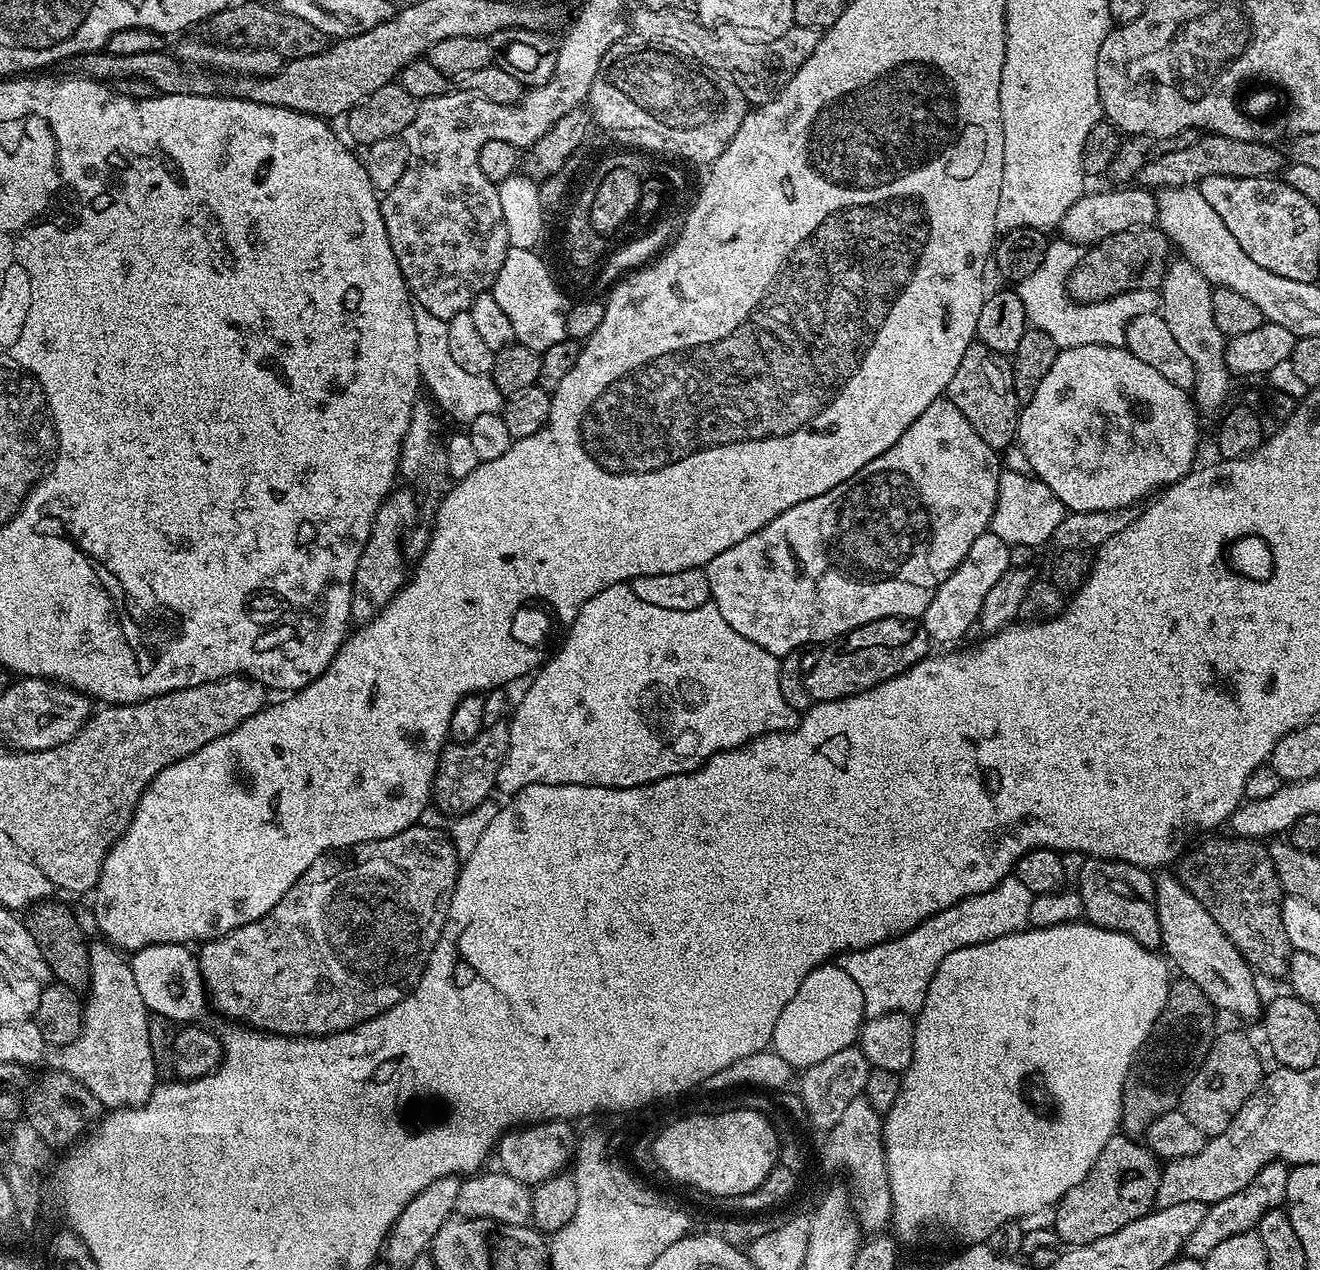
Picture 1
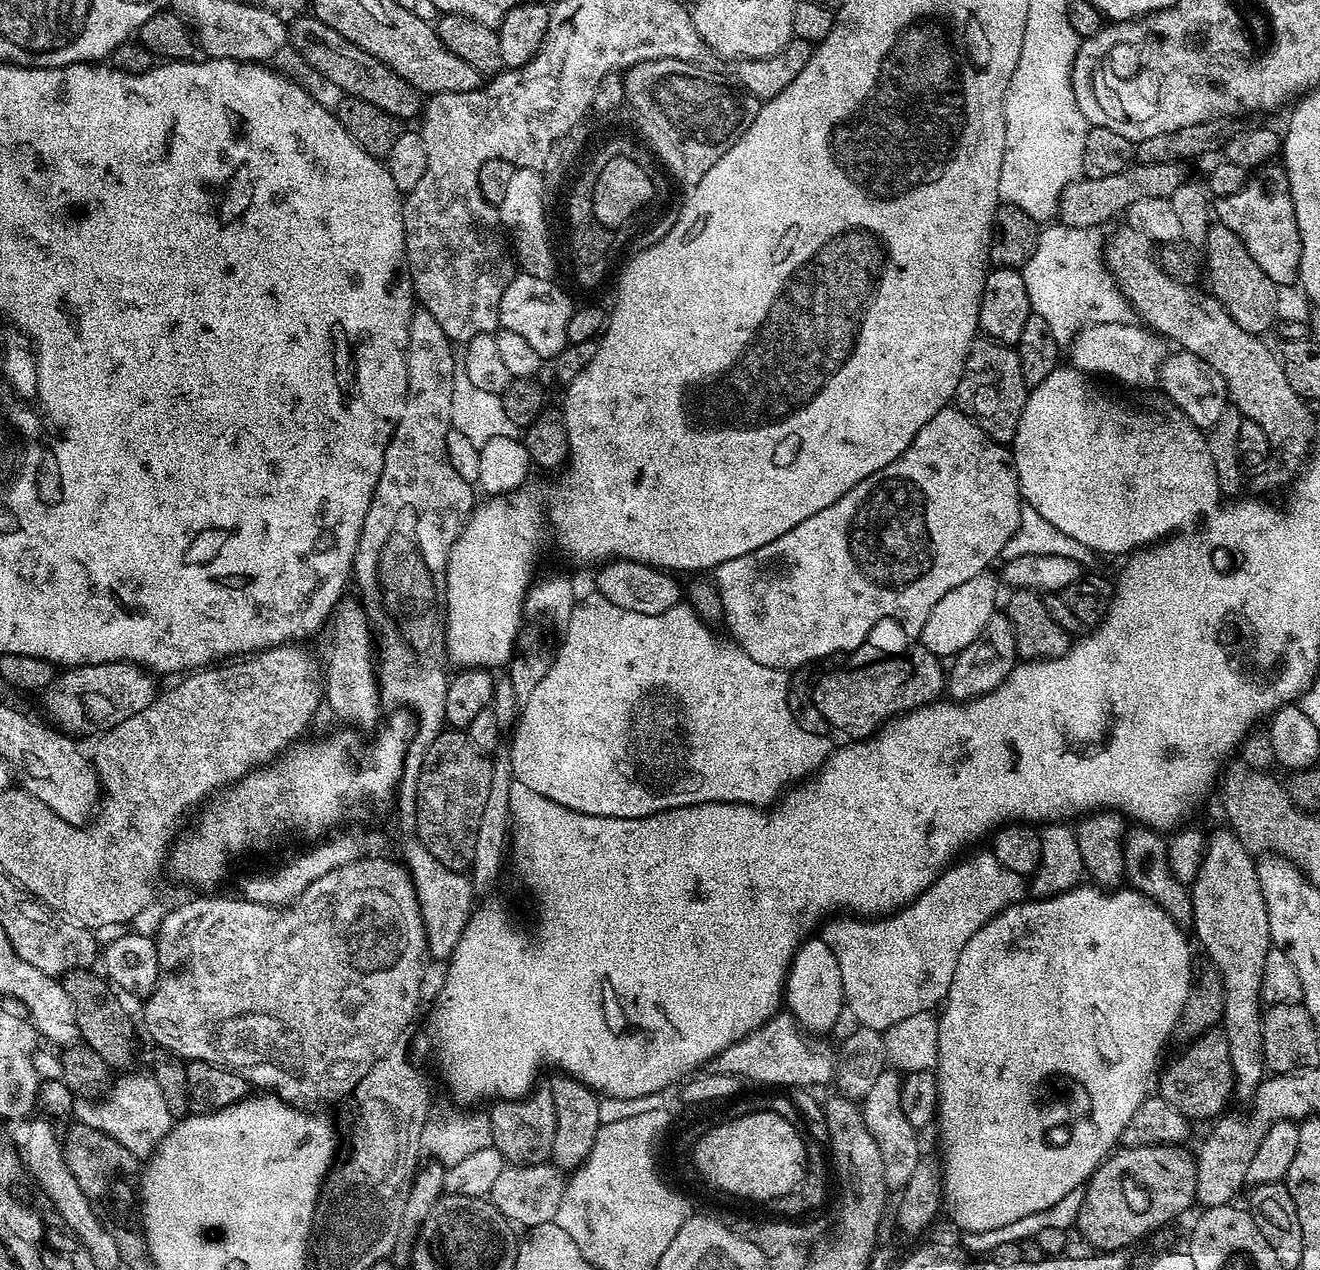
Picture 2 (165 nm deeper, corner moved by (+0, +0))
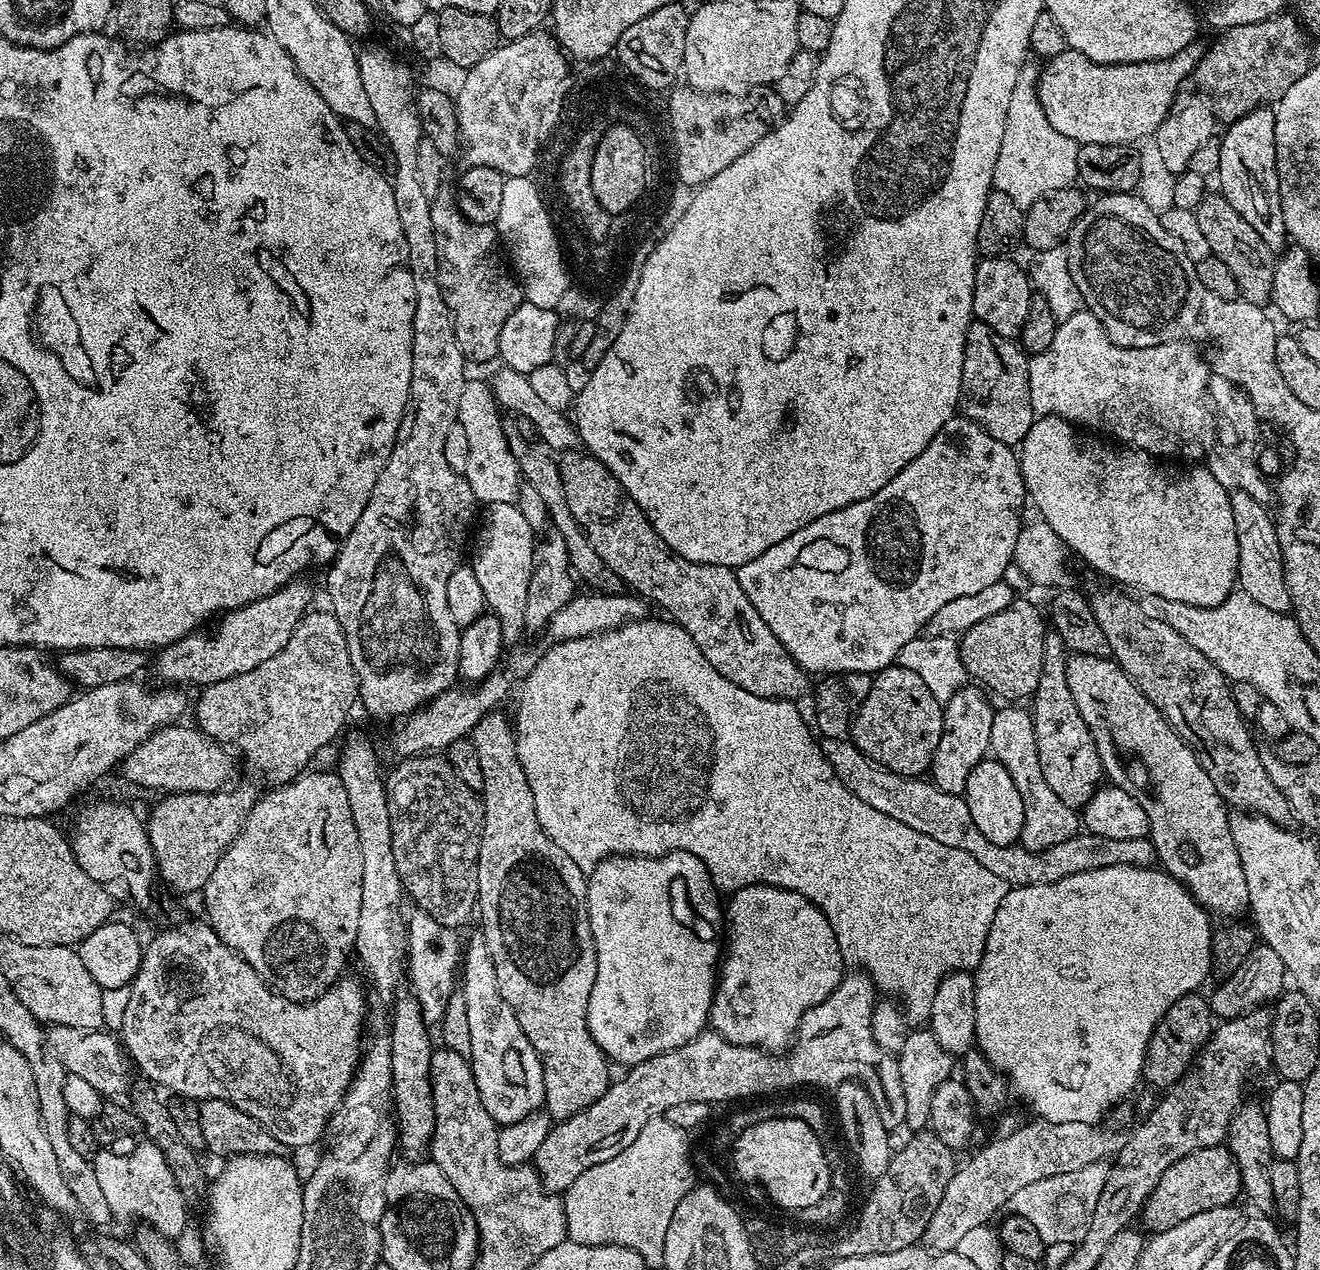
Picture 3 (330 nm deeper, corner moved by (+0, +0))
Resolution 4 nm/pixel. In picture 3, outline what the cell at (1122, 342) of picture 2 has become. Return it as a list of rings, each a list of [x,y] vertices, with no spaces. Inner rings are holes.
[[[1087,310],[1075,312],[1074,314],[1070,314],[1070,318],[1059,321],[1057,333],[1054,334],[1054,342],[1029,359],[1028,377],[1030,378],[1030,402],[1032,403],[1032,411],[1037,417],[1057,416],[1063,420],[1069,420],[1071,424],[1075,424],[1081,429],[1091,430],[1096,434],[1103,434],[1105,437],[1115,441],[1117,445],[1138,452],[1147,452],[1149,456],[1157,458],[1180,456],[1183,452],[1190,451],[1199,442],[1200,435],[1208,428],[1208,408],[1210,410],[1208,381],[1210,377],[1210,364],[1205,357],[1204,360],[1200,357],[1199,351],[1201,352],[1201,349],[1195,343],[1182,340],[1166,342],[1158,346],[1142,346],[1141,348],[1118,346],[1108,337],[1106,330],[1102,326],[1102,322],[1098,322],[1098,318],[1094,318],[1092,312]]]

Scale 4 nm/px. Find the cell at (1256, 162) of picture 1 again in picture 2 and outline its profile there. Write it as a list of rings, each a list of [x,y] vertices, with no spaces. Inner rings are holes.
[[[1133,162],[1127,168],[1121,170],[1118,174],[1107,175],[1106,178],[1088,178],[1083,177],[1075,180],[1072,184],[1066,186],[1066,190],[1060,195],[1060,211],[1058,213],[1059,223],[1066,226],[1078,226],[1079,228],[1100,228],[1104,226],[1111,216],[1127,213],[1134,202],[1142,198],[1171,198],[1174,190],[1185,183],[1183,167],[1180,164],[1141,164]]]

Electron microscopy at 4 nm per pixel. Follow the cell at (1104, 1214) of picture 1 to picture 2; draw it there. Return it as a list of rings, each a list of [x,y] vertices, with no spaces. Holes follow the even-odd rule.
[[[1154,1144],[1148,1146],[1138,1146],[1137,1148],[1126,1148],[1123,1146],[1117,1147],[1115,1151],[1109,1155],[1108,1159],[1097,1168],[1096,1173],[1092,1175],[1091,1180],[1087,1181],[1086,1187],[1083,1189],[1084,1204],[1080,1207],[1080,1218],[1078,1221],[1078,1229],[1093,1244],[1093,1249],[1101,1252],[1116,1252],[1119,1250],[1128,1250],[1131,1244],[1139,1242],[1143,1236],[1148,1236],[1151,1232],[1159,1230],[1163,1224],[1171,1222],[1175,1216],[1180,1216],[1188,1207],[1193,1207],[1196,1204],[1196,1184],[1198,1182],[1198,1174],[1196,1173],[1196,1157],[1190,1151],[1186,1150],[1187,1147],[1179,1144]]]

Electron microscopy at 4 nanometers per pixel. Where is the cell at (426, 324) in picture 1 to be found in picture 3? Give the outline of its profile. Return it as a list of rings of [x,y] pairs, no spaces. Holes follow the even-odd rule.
[[[467,379],[463,386],[461,401],[458,402],[457,423],[465,431],[469,445],[466,470],[462,473],[471,492],[479,503],[511,502],[519,493],[520,475],[517,460],[510,453],[506,442],[503,417],[493,398],[491,387],[484,381]]]

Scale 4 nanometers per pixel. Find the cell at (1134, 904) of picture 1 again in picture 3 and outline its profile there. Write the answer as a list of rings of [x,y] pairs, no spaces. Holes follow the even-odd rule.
[[[1055,630],[1045,631],[1042,654],[1042,674],[1030,697],[1038,762],[1042,766],[1042,778],[1046,778],[1046,786],[1050,786],[1050,790],[1054,790],[1054,794],[1058,794],[1066,806],[1080,810],[1090,802],[1098,785],[1105,779],[1104,767],[1098,758],[1094,738],[1086,722],[1082,722],[1078,706],[1074,706],[1074,698],[1066,682],[1066,649]]]

